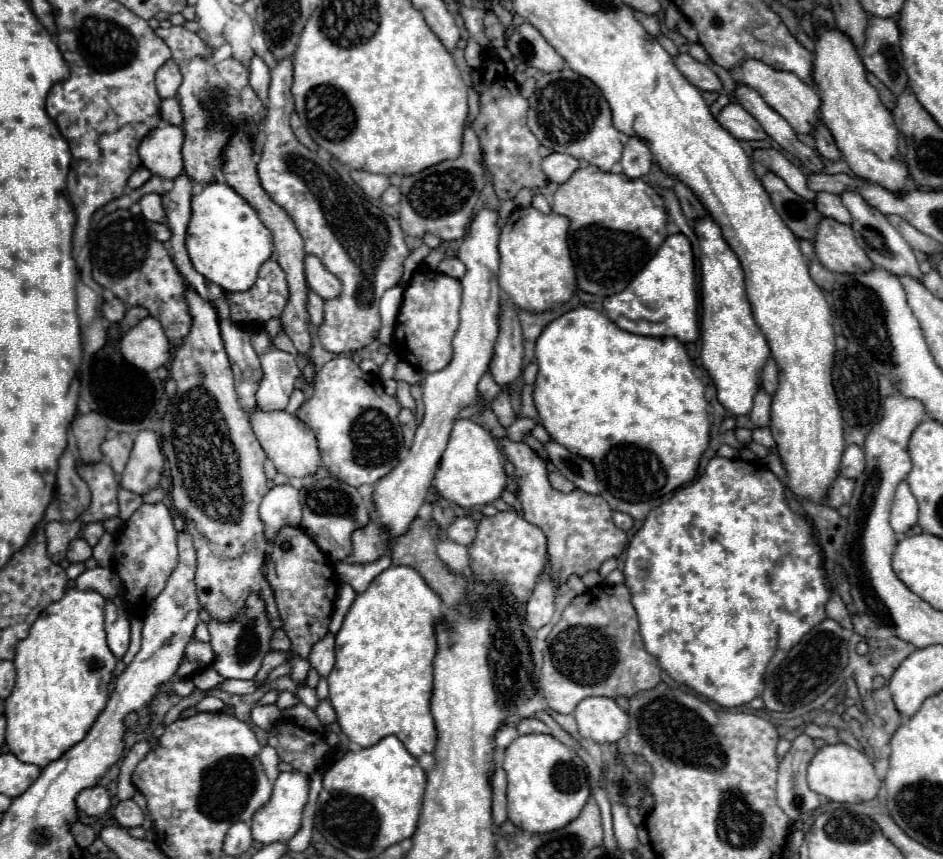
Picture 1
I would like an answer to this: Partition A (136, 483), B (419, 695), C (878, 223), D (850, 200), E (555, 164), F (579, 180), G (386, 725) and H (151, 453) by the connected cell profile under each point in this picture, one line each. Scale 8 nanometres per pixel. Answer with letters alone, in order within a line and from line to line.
A H
B G
C D
E
F

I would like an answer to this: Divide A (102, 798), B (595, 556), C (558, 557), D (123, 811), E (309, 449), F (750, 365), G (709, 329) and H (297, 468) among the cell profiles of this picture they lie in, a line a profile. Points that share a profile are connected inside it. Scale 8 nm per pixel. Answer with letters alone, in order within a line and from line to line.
A
B C
D
E H
F G

